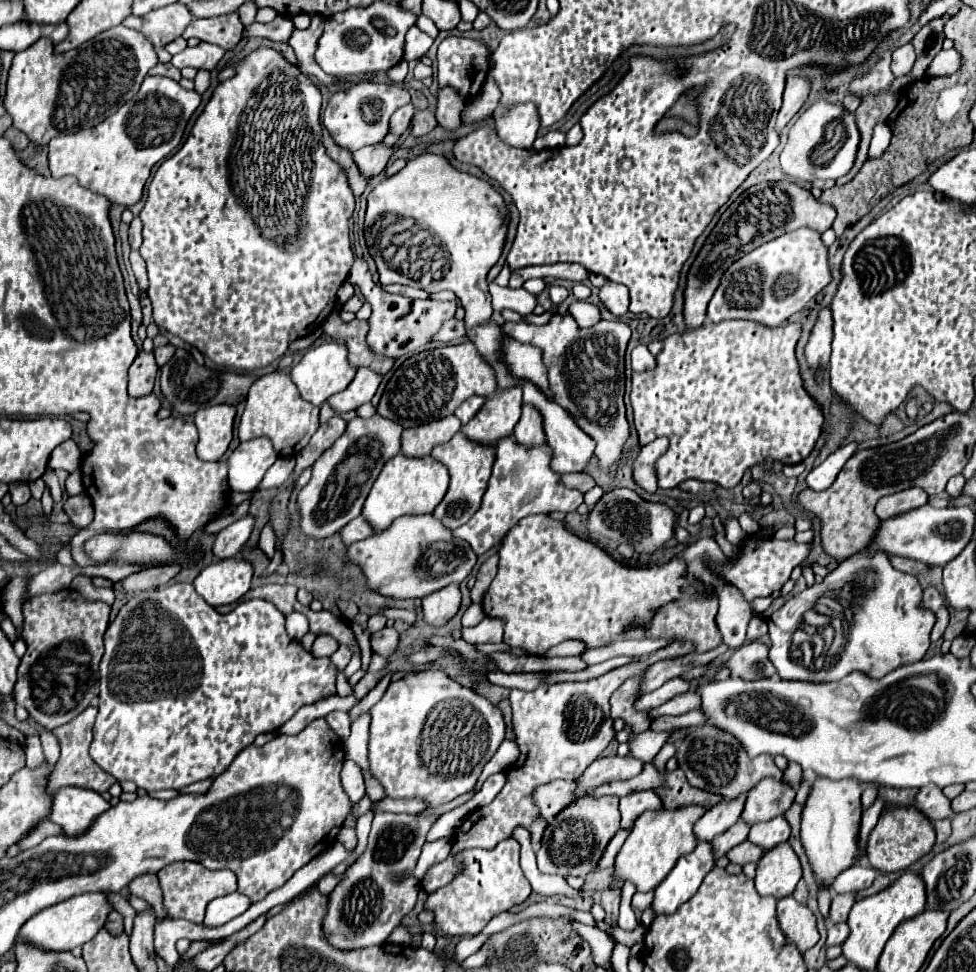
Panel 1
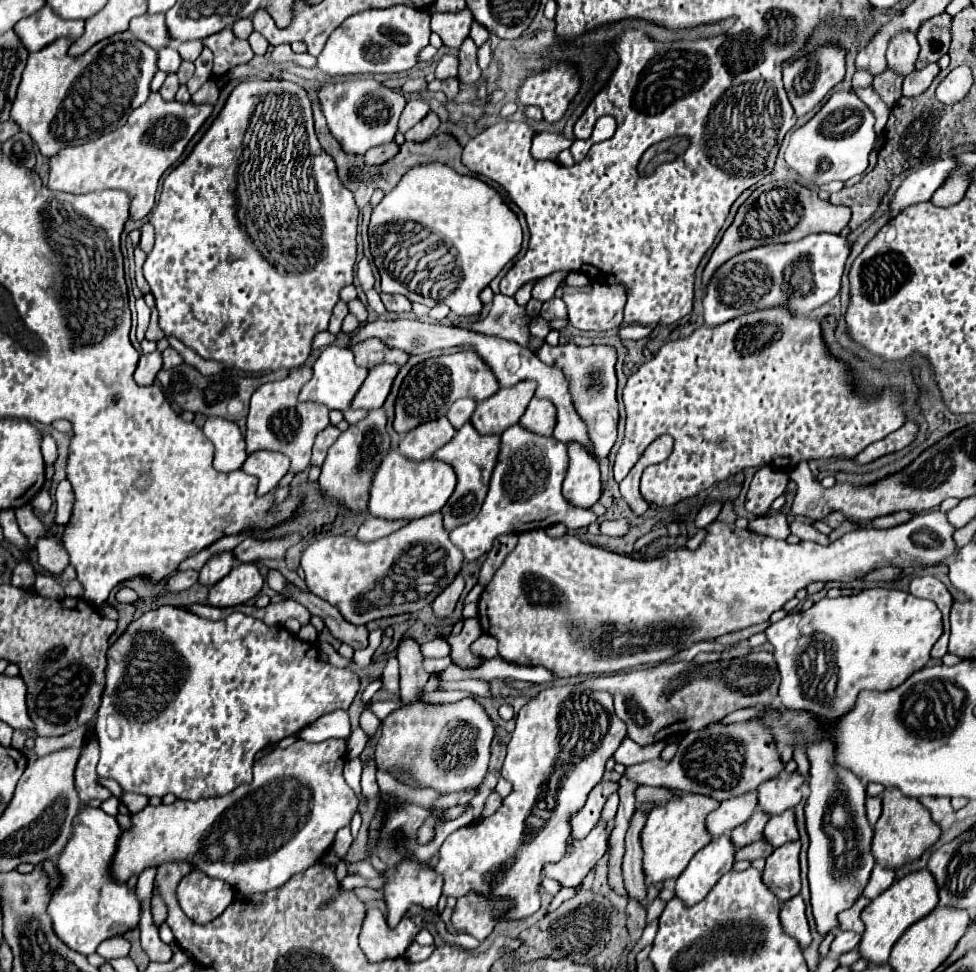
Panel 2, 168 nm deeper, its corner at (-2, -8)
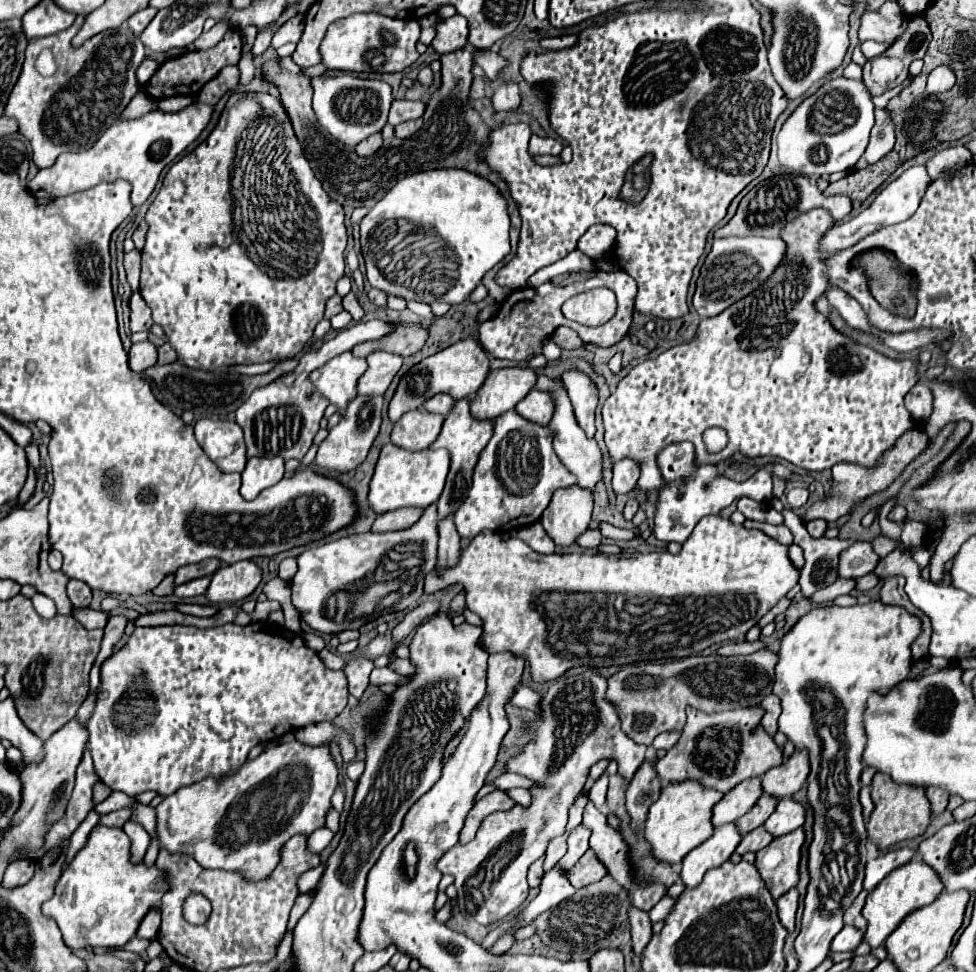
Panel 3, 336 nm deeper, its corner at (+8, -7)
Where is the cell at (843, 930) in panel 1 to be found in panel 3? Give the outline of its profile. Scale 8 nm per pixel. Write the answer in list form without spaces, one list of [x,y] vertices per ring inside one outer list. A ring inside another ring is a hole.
[[[844,926],[844,928],[834,936],[830,950],[832,950],[832,952],[852,952],[852,950],[862,942],[862,936],[864,936],[862,930],[852,928],[852,926]]]

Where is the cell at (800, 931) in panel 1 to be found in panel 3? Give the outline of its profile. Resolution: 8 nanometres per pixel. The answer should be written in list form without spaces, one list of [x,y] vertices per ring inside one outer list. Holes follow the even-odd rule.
[[[792,888],[784,896],[780,896],[776,900],[776,906],[778,906],[778,918],[782,926],[788,932],[794,932],[794,920],[796,920],[796,910],[798,910],[798,890]]]

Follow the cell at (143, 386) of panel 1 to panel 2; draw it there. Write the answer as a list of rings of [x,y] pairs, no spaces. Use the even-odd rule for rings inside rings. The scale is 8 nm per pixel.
[[[154,351],[140,357],[140,363],[136,367],[134,379],[138,385],[152,385],[156,379],[156,373],[162,369],[162,353]]]

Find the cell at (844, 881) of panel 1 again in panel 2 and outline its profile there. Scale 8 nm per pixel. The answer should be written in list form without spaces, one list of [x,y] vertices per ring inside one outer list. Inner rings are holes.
[[[876,865],[870,877],[870,883],[864,889],[864,897],[876,899],[880,893],[884,893],[892,883],[896,881],[896,871],[894,869],[884,869],[882,865]]]

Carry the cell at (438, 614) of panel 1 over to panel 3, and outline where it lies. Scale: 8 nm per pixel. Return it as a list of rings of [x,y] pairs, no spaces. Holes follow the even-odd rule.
[[[448,516],[448,520],[440,520],[438,534],[440,534],[440,542],[438,542],[438,564],[436,566],[450,568],[458,564],[460,560],[460,536],[454,528],[452,516]]]

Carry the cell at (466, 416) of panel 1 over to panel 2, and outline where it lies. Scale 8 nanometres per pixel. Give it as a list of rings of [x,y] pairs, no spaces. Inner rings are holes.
[[[460,399],[460,401],[454,401],[452,407],[448,409],[448,421],[452,423],[454,429],[460,429],[472,415],[472,411],[476,409],[476,401],[472,399]]]

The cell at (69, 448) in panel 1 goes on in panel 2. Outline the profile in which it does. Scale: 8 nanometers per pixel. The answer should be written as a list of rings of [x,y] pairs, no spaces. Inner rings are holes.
[[[42,431],[40,447],[42,447],[42,457],[44,457],[46,465],[54,465],[54,461],[56,461],[56,441],[44,431]]]

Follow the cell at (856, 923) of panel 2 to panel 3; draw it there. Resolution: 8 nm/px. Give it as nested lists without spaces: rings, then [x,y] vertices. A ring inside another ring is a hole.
[[[862,890],[858,896],[856,896],[856,900],[852,902],[852,906],[844,912],[844,924],[848,924],[848,926],[854,926],[854,928],[858,928],[858,930],[864,930],[866,928],[866,920],[862,918],[862,908],[864,908],[864,900],[866,900],[866,890]]]

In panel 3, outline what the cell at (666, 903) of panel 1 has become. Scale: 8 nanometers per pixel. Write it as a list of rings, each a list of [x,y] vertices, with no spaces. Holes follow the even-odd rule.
[[[726,824],[722,828],[716,828],[714,834],[704,844],[696,846],[682,860],[680,878],[682,878],[684,886],[696,888],[708,870],[718,868],[726,860],[730,860],[738,842],[740,842],[740,834],[734,824]]]

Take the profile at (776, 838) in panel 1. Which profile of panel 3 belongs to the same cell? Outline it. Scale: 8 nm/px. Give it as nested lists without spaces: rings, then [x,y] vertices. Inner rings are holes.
[[[786,798],[786,800],[778,800],[776,810],[762,826],[766,832],[770,832],[776,838],[800,828],[802,824],[804,824],[804,806],[794,802],[792,798]]]

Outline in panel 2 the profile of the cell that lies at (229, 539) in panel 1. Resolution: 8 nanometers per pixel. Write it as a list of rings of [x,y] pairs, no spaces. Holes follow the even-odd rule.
[[[222,553],[222,555],[214,555],[200,571],[200,585],[204,587],[212,587],[216,585],[232,567],[236,565],[236,559],[232,557],[232,553]]]

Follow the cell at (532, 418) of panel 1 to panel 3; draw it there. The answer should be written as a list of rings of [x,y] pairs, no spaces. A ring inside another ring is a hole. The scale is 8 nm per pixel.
[[[532,390],[524,400],[520,400],[514,408],[522,418],[540,424],[540,426],[548,426],[552,412],[554,412],[554,404],[550,400],[550,396],[546,392],[540,390]]]

